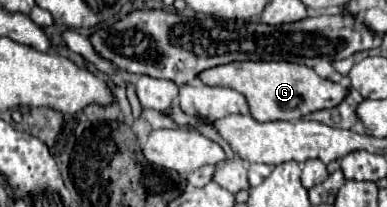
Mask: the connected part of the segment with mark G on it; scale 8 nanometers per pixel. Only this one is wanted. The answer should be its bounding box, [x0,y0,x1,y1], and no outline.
[197,61,347,121]

